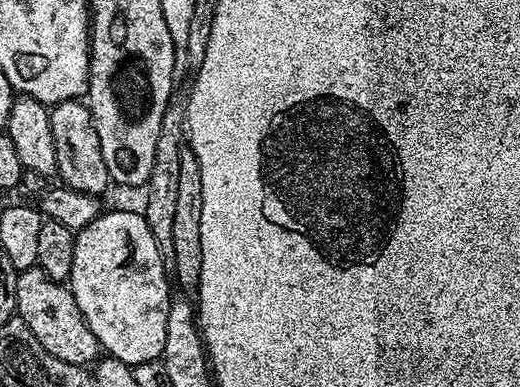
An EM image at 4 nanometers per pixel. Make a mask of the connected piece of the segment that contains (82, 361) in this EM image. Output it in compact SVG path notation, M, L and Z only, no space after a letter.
M42 268L21 269L16 274L16 313L30 327L34 339L62 363L91 366L101 356L102 350L94 331L86 323L71 288L67 284L50 279Z

